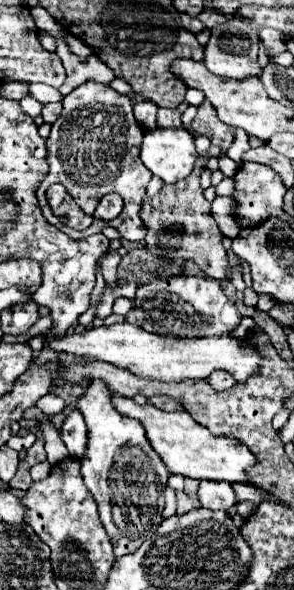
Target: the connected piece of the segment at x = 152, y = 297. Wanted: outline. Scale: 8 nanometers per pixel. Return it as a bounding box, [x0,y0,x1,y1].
[133,275,241,337]

